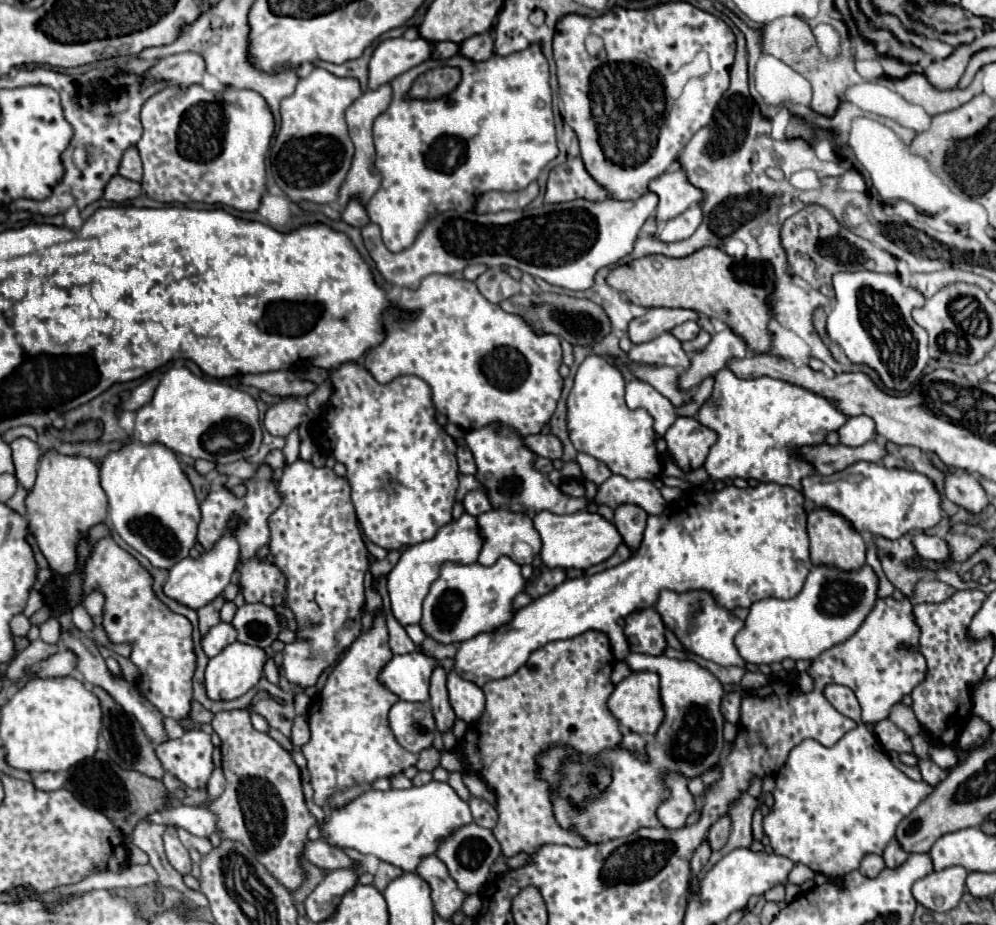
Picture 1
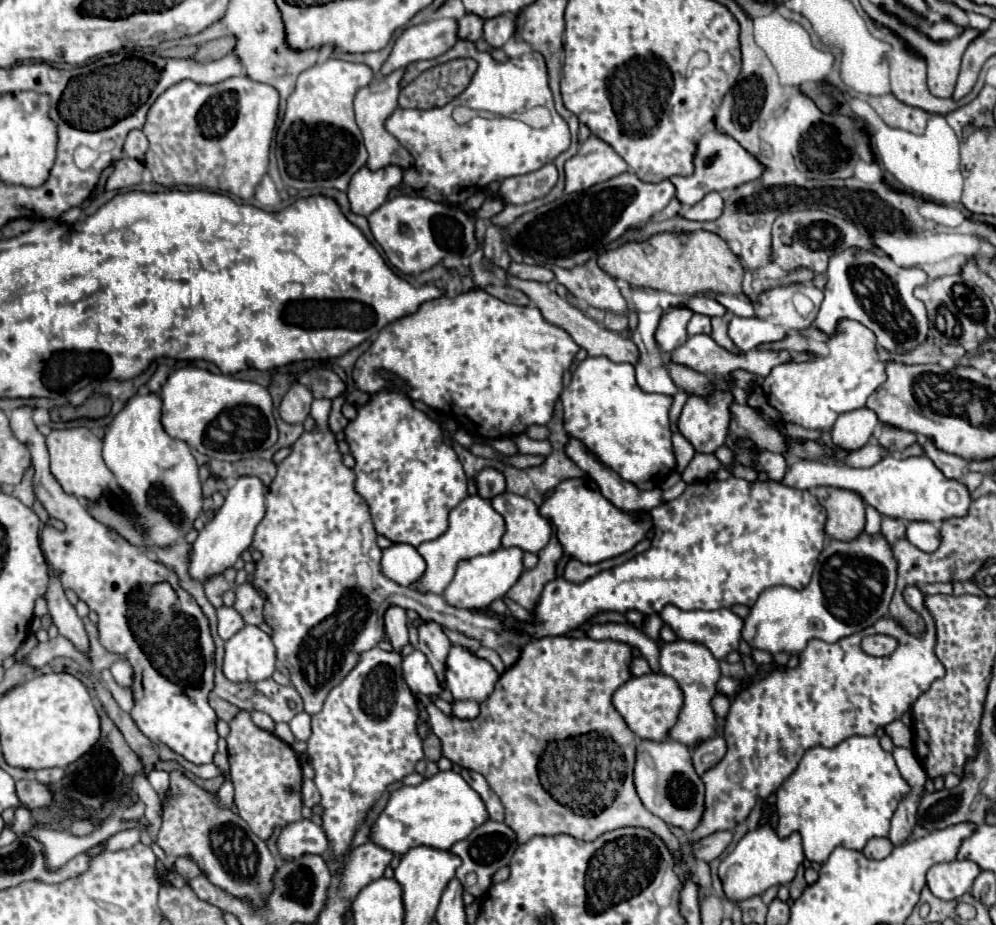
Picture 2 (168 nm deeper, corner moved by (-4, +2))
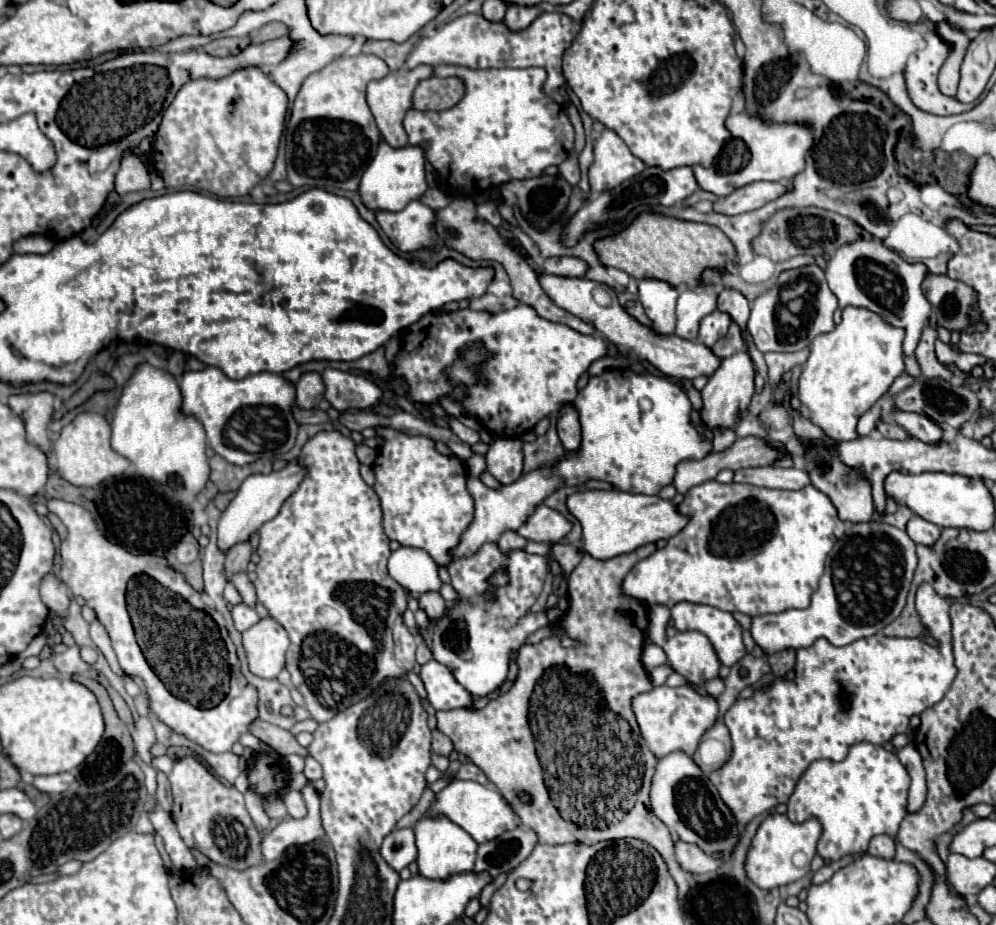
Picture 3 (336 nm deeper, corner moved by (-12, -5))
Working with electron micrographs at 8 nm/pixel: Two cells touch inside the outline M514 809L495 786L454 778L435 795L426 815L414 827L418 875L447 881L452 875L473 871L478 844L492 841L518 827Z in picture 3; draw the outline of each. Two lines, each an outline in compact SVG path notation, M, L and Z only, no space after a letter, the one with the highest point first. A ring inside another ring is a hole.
M454 778L435 795L426 815L432 818L445 817L456 823L461 829L467 831L478 844L492 841L505 833L518 827L514 809L495 786L485 786L476 781Z
M425 815L414 827L417 847L416 865L418 875L427 879L447 881L452 875L473 871L478 843L467 831L445 817L432 818Z

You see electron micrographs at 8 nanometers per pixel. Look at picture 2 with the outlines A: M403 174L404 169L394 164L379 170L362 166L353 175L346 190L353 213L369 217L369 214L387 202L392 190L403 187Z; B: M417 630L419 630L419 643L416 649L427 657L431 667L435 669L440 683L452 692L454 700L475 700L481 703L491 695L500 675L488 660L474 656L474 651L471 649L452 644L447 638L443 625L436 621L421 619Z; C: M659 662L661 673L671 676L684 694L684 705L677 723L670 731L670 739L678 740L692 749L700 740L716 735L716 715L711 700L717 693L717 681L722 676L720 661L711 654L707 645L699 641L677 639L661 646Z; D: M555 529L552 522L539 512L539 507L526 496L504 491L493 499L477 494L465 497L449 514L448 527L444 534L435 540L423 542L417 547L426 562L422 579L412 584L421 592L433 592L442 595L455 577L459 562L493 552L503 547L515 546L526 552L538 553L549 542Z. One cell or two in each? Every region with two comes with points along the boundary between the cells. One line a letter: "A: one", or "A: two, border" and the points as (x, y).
A: one
B: two, border (452, 644), (443, 664), (443, 683)
C: one
D: two, border (491, 499), (492, 507), (504, 519), (505, 530), (500, 541), (501, 546)

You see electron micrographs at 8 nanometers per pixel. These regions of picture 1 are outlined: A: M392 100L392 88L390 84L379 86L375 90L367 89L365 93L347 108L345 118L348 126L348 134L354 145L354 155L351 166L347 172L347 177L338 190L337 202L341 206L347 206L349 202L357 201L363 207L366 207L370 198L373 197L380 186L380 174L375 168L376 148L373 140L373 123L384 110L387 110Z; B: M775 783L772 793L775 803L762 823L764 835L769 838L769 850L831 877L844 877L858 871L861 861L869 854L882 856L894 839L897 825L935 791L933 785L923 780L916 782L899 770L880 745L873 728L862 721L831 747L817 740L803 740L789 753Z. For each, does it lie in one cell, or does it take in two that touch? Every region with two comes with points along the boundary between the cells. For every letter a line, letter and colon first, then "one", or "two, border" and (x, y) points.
A: one
B: one

